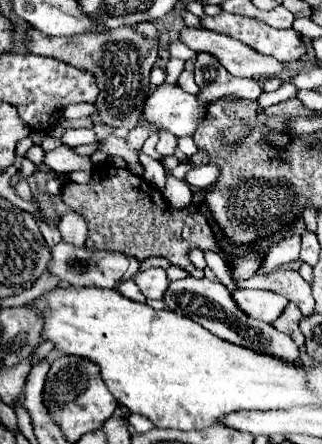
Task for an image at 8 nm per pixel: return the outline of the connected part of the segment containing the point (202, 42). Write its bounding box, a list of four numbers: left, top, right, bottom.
[180,28,286,78]

